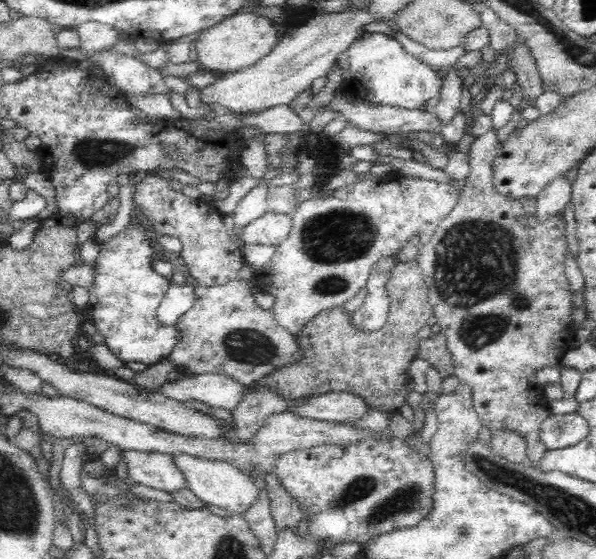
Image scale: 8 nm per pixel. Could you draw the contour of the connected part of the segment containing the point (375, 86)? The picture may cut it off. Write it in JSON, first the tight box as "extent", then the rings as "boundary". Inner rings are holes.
{"extent":[335,32,444,110],"boundary":[[[363,32],[343,54],[337,56],[335,62],[341,67],[341,75],[349,85],[355,85],[357,81],[363,87],[361,100],[400,110],[425,110],[425,103],[438,97],[444,84],[440,73],[405,51],[399,40],[384,33]]]}

